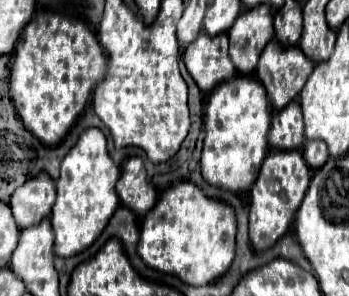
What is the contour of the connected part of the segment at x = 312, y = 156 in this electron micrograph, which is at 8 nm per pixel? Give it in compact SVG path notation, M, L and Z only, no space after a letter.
M305 140L303 144L303 154L305 154L305 162L311 166L311 168L321 168L329 154L327 154L327 146L325 142L321 140Z

